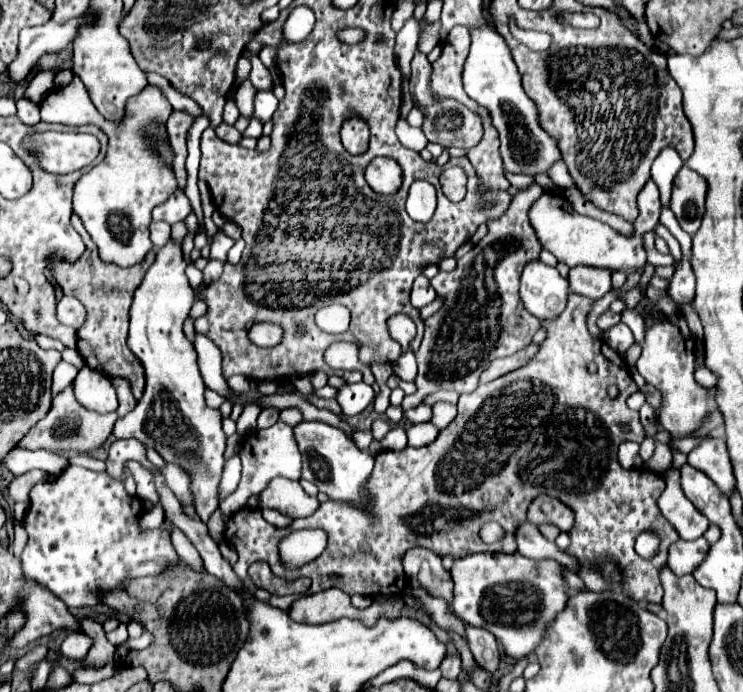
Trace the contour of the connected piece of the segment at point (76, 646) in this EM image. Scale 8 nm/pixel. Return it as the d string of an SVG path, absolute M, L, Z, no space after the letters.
M70 632L68 638L64 638L60 650L62 654L80 654L80 658L84 658L88 654L92 646L92 638L84 632Z

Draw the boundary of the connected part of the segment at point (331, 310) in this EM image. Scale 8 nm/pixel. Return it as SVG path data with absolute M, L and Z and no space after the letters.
M332 304L324 306L316 312L316 326L322 328L324 332L332 334L342 334L350 326L350 310L342 304Z

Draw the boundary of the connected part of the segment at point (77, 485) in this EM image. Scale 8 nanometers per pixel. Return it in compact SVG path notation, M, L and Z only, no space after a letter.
M68 466L54 482L36 482L30 490L30 508L24 516L24 528L30 536L22 552L26 578L38 580L68 608L94 606L100 602L100 590L112 590L132 576L148 576L170 570L178 564L178 554L164 528L140 532L142 502L124 490L124 484L106 472L92 472L82 466Z

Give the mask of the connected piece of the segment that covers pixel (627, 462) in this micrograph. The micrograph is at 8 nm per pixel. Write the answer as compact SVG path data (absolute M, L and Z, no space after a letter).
M622 442L620 444L620 452L618 452L618 462L622 464L622 468L630 470L636 466L636 458L638 458L638 444L636 442Z

